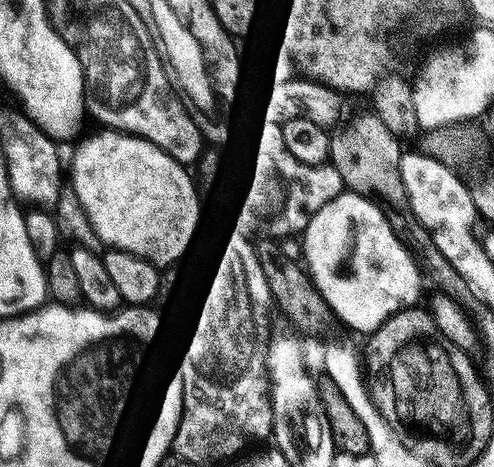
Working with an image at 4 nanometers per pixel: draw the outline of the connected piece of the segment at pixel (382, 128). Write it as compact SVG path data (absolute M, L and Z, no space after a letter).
M375 114L358 117L351 130L342 133L340 141L337 139L334 144L336 158L338 154L338 171L344 180L345 189L349 193L383 202L389 209L404 208L408 196L403 186L402 174L399 173L402 155L400 144L401 141Z

